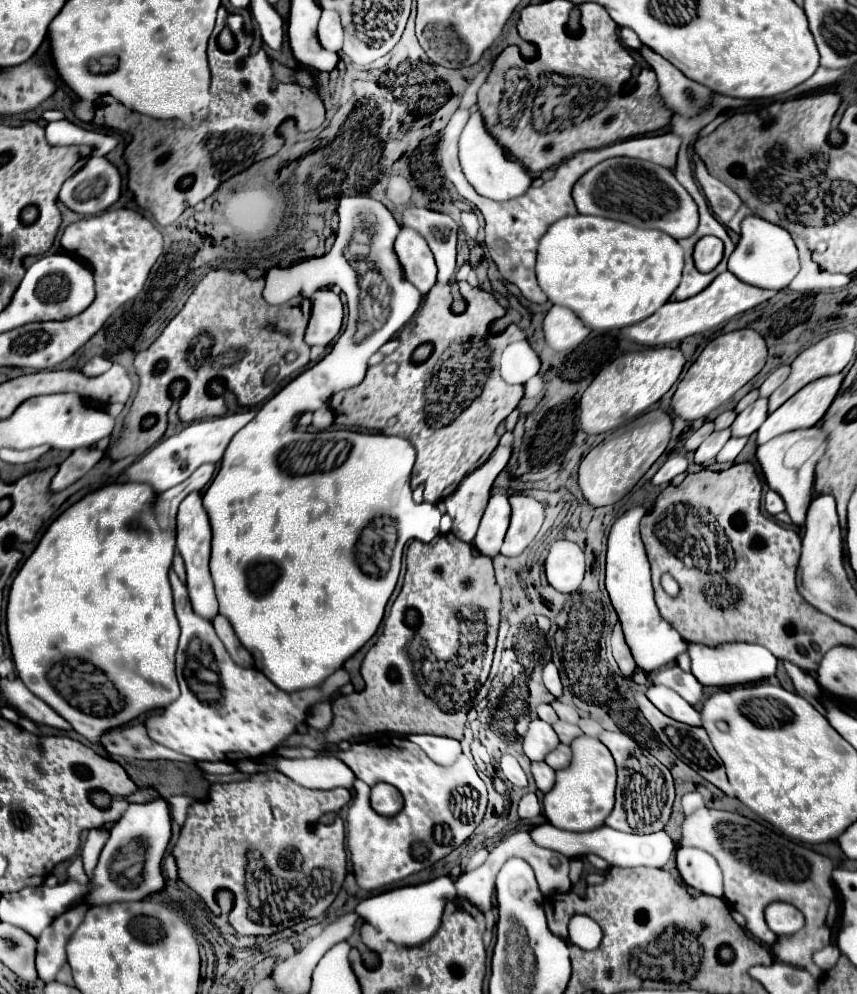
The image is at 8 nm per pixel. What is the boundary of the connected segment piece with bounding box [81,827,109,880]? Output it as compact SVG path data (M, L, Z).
M97 827L97 829L89 831L89 837L87 837L83 851L81 851L85 873L87 873L89 880L93 877L93 867L97 865L97 857L101 853L103 845L107 843L107 839L109 839L109 831L105 827Z

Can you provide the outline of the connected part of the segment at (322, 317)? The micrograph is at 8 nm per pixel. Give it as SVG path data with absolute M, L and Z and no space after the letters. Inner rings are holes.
M321 289L311 297L311 319L305 331L305 341L309 345L329 345L339 333L343 323L343 305L337 293L331 289Z

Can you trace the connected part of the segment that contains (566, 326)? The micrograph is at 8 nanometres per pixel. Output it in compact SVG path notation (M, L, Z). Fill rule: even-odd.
M553 305L543 321L545 343L555 351L567 351L577 347L587 335L589 329L579 321L579 317L567 309Z

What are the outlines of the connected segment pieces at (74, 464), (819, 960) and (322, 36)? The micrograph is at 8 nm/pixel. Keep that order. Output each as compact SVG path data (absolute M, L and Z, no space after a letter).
M75 449L61 465L57 475L51 481L51 491L61 491L75 483L79 477L83 477L99 459L103 457L103 451L97 449Z
M827 945L827 947L823 947L821 951L817 951L815 955L813 955L813 961L815 961L815 965L821 969L821 971L829 971L835 963L837 963L837 959L839 959L839 949L835 947L835 945Z
M323 11L321 21L319 21L319 41L329 51L341 51L343 27L335 11Z

